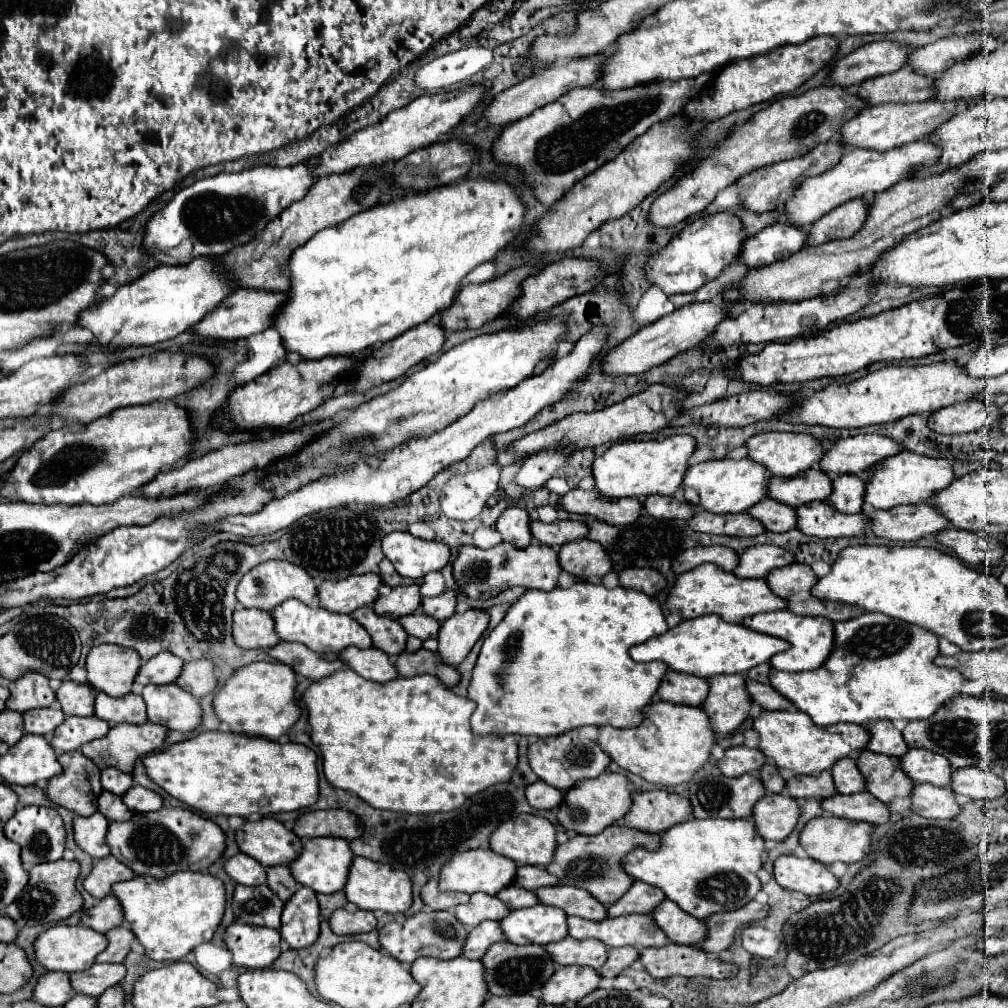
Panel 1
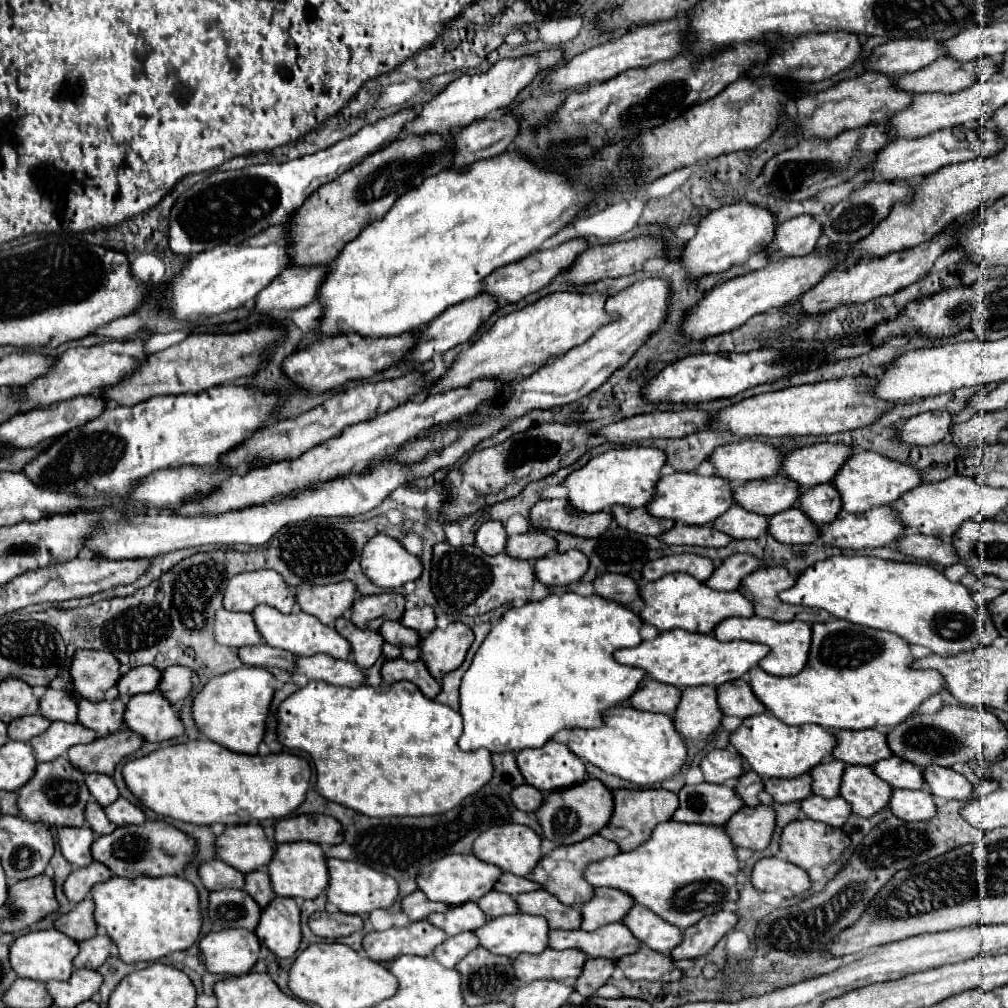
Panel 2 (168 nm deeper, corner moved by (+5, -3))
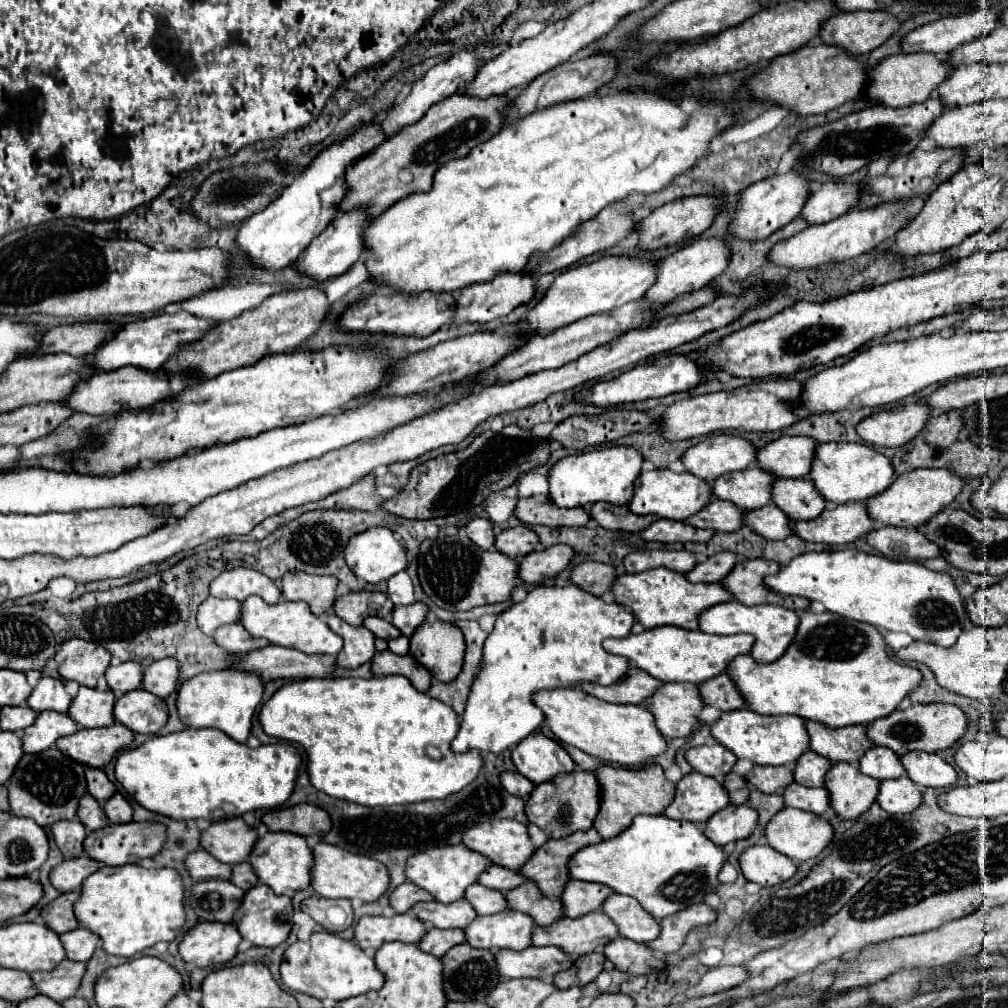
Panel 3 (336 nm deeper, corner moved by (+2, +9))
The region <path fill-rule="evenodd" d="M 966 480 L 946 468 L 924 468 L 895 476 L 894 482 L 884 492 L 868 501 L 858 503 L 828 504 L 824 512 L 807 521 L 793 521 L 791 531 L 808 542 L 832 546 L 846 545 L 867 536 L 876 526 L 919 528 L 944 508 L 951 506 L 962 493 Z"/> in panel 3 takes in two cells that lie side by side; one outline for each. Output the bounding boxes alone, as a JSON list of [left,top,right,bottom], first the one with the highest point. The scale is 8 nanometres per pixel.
[[867,468,966,528],[791,501,876,546]]

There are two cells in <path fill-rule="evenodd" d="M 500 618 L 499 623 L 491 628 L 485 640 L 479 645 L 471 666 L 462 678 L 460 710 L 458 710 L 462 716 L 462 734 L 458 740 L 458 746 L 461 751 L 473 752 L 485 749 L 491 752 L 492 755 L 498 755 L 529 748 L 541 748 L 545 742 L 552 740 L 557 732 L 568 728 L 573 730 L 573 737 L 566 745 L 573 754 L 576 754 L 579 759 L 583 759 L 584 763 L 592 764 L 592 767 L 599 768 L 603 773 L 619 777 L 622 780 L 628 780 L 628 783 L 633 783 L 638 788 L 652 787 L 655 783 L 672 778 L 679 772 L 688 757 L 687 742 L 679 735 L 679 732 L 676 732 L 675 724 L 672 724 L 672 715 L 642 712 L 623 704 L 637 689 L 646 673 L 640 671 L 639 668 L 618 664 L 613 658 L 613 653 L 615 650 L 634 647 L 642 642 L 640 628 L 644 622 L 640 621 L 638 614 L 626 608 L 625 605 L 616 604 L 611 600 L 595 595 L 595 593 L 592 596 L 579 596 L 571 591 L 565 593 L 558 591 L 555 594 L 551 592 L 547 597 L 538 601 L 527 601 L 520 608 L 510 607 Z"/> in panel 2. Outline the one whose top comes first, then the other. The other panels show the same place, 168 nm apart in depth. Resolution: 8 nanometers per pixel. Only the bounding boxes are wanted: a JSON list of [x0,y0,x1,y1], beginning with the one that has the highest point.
[[458,591,646,755],[567,704,687,788]]

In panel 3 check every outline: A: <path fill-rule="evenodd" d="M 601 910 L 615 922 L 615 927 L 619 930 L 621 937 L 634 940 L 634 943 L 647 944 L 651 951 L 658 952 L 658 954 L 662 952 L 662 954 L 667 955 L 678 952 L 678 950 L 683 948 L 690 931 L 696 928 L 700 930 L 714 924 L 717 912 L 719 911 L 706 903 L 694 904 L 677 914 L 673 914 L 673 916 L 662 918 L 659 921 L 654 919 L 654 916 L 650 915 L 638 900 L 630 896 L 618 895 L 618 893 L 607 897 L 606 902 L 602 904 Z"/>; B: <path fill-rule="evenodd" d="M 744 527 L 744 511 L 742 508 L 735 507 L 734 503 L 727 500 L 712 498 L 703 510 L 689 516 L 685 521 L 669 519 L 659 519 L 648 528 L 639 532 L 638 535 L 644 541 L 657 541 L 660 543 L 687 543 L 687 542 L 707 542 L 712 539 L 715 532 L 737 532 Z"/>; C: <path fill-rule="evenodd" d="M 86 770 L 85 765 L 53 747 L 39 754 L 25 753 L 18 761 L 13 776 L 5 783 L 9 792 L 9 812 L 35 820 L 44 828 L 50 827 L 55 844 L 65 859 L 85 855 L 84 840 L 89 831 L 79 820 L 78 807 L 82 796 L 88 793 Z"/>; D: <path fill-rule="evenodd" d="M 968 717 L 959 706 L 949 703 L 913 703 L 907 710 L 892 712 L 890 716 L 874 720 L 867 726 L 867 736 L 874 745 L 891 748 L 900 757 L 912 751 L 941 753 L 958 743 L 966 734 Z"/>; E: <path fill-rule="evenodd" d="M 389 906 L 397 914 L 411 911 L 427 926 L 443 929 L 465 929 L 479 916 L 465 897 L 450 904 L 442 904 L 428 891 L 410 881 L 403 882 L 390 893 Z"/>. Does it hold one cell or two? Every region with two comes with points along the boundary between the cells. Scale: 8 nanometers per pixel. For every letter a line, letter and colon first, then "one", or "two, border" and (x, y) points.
A: two, border (660, 921), (661, 929), (659, 933), (654, 939), (646, 943)
B: two, border (684, 523), (700, 528), (715, 531)
C: two, border (78, 819), (61, 819), (50, 827)
D: one
E: two, border (435, 899), (419, 901), (411, 910)

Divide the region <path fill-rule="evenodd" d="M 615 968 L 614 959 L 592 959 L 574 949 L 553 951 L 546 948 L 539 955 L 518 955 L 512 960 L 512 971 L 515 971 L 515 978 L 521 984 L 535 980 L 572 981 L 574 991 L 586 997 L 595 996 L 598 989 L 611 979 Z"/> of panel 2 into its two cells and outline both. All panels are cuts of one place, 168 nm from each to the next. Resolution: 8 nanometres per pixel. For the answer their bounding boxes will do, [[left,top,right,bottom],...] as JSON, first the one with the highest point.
[[512,948,587,983],[574,957,615,997]]

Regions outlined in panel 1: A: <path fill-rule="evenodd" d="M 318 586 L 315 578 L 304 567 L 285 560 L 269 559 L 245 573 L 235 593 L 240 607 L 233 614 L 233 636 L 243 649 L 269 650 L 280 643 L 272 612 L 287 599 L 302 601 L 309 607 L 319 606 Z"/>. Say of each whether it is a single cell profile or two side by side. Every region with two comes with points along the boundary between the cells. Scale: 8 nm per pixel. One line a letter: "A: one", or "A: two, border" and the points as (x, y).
A: two, border (240, 607), (258, 608), (271, 614)

